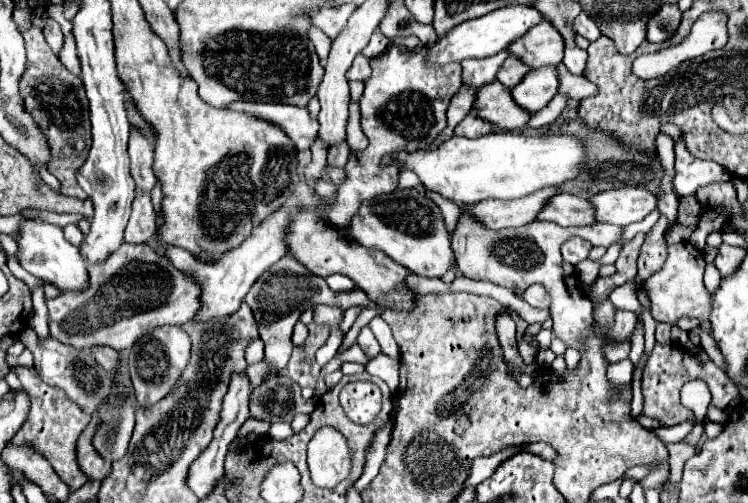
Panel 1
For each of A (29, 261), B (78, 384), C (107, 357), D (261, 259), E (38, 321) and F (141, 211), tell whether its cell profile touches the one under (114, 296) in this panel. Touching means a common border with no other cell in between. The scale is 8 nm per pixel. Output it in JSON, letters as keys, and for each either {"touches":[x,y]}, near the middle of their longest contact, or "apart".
{"A":{"touches":[80,289]},"B":{"touches":[67,343]},"C":{"touches":[104,346]},"D":{"touches":[192,282]},"E":{"touches":[48,316]},"F":{"touches":[136,243]}}

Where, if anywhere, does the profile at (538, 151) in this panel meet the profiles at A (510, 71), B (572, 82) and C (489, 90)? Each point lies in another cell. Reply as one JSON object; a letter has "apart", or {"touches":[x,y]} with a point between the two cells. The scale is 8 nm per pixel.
{"A":"apart","B":"apart","C":{"touches":[511,131]}}

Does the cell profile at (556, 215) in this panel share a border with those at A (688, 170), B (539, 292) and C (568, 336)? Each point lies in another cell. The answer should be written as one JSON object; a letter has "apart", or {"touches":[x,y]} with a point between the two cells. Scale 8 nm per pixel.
{"A":"apart","B":"apart","C":{"touches":[562,225]}}

